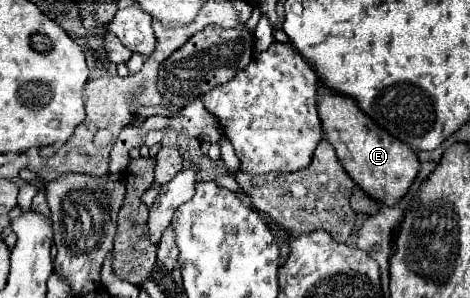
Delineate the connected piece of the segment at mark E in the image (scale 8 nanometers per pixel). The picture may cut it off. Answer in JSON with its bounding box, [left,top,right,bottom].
[318,87,420,207]

